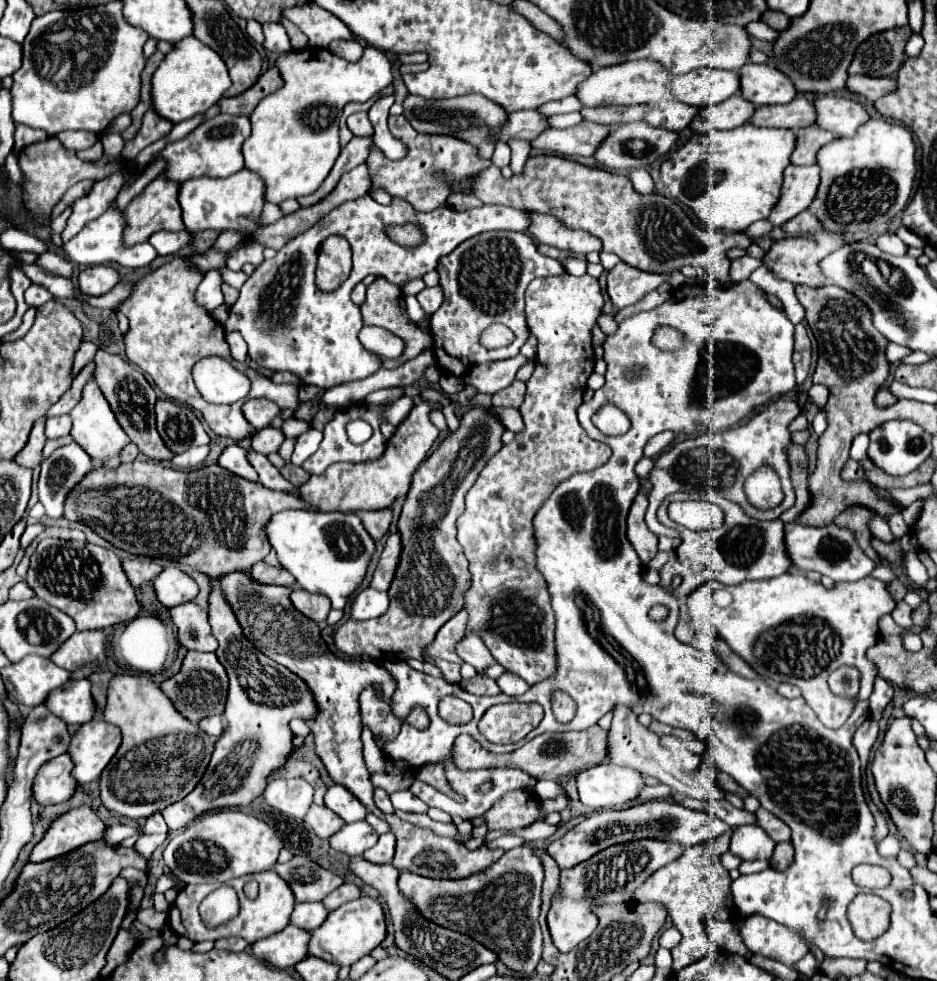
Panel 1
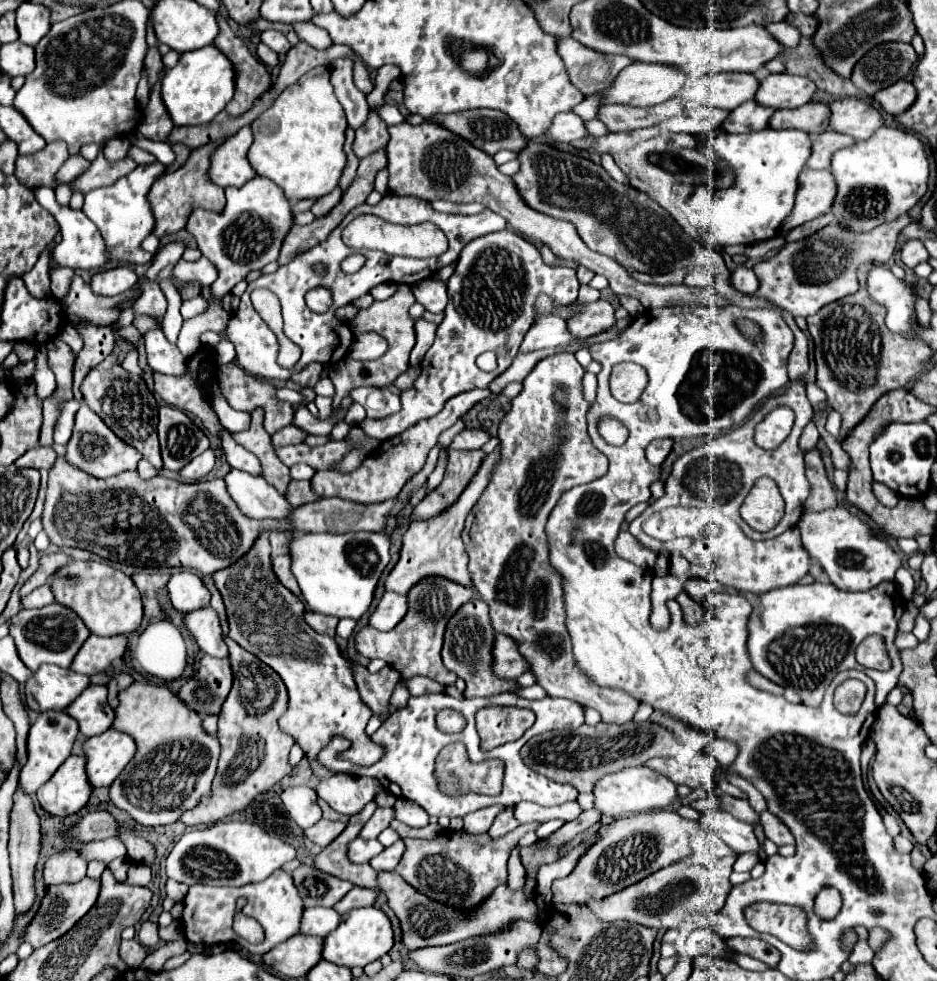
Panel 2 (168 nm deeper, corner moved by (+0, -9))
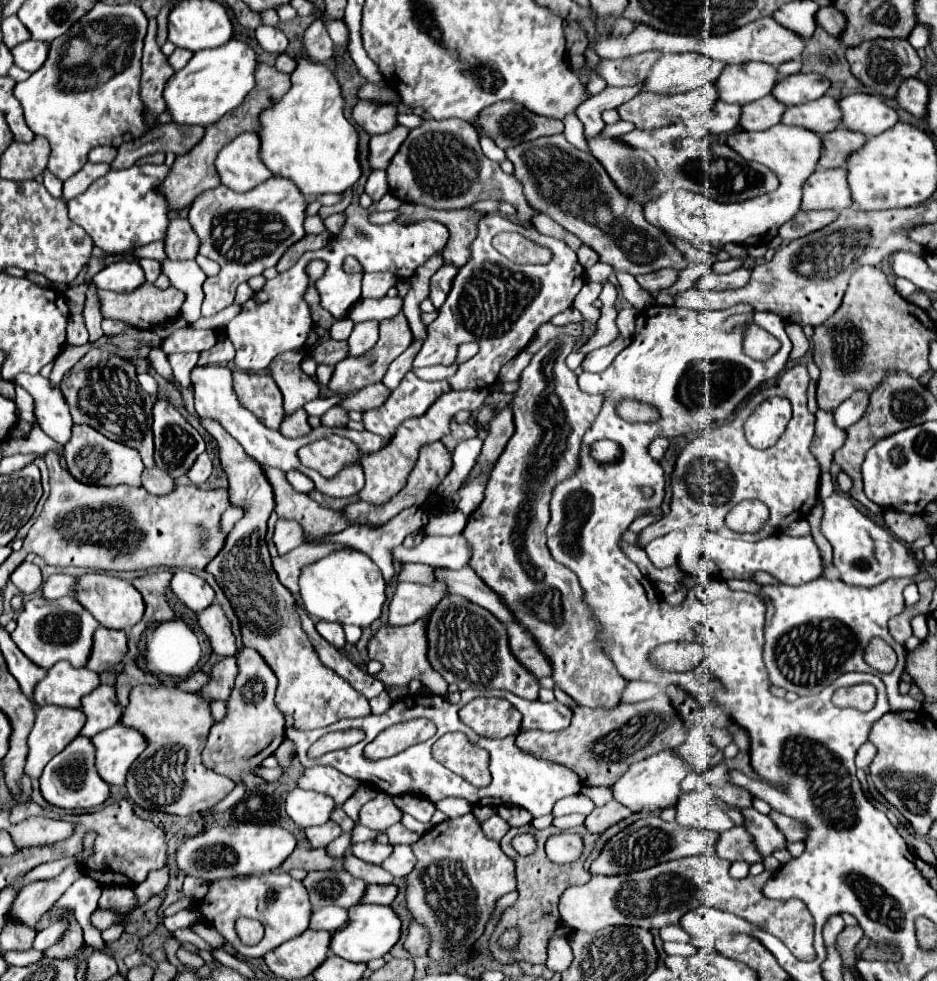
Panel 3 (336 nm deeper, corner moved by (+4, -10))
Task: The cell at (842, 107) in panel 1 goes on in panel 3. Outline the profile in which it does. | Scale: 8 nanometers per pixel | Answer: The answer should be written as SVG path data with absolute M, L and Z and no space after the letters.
M855 92L839 100L843 112L843 124L849 130L865 132L865 136L877 136L899 122L899 114L885 104L877 94Z

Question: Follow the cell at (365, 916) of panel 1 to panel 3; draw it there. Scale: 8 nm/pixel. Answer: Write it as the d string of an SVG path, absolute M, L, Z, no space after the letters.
M357 904L357 908L349 908L347 926L333 934L331 952L351 962L369 962L373 958L385 956L395 946L399 936L401 936L401 920L391 906Z

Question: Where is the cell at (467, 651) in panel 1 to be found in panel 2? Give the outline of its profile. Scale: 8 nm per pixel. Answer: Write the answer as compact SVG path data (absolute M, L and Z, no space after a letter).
M495 635L495 643L491 649L493 655L493 675L499 679L517 679L527 671L525 659L521 659L517 645L513 639L505 639L505 635Z

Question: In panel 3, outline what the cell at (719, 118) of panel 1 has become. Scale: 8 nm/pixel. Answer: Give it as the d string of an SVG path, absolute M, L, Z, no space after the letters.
M765 96L761 100L749 102L743 106L741 128L743 130L769 130L771 126L781 122L787 106L777 102L773 96Z

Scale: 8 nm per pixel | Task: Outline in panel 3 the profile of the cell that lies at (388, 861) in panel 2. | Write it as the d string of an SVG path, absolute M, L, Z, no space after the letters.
M395 846L393 856L389 856L389 860L385 860L385 864L381 864L381 866L387 872L391 872L395 876L395 880L403 880L405 876L411 874L415 864L417 864L417 858L409 846Z

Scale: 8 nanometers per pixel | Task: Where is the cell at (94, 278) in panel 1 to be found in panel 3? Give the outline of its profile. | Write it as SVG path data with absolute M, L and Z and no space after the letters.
M115 260L107 264L99 274L93 276L93 282L101 290L113 290L113 292L133 292L145 282L143 268L137 264L137 260Z

